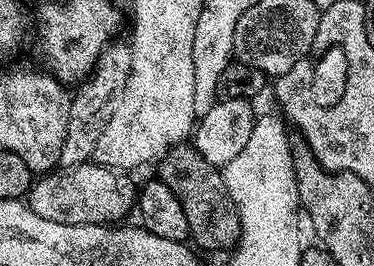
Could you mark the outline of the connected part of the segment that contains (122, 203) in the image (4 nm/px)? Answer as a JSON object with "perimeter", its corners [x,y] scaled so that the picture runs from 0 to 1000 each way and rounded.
{"perimeter":[[[230,609],[171,639],[174,647],[163,643],[123,650],[107,665],[107,680],[91,680],[72,741],[80,786],[120,827],[198,850],[307,842],[307,831],[324,823],[348,782],[353,793],[364,771],[366,699],[340,684],[324,714],[326,658],[316,643],[299,643],[251,609]]]}

